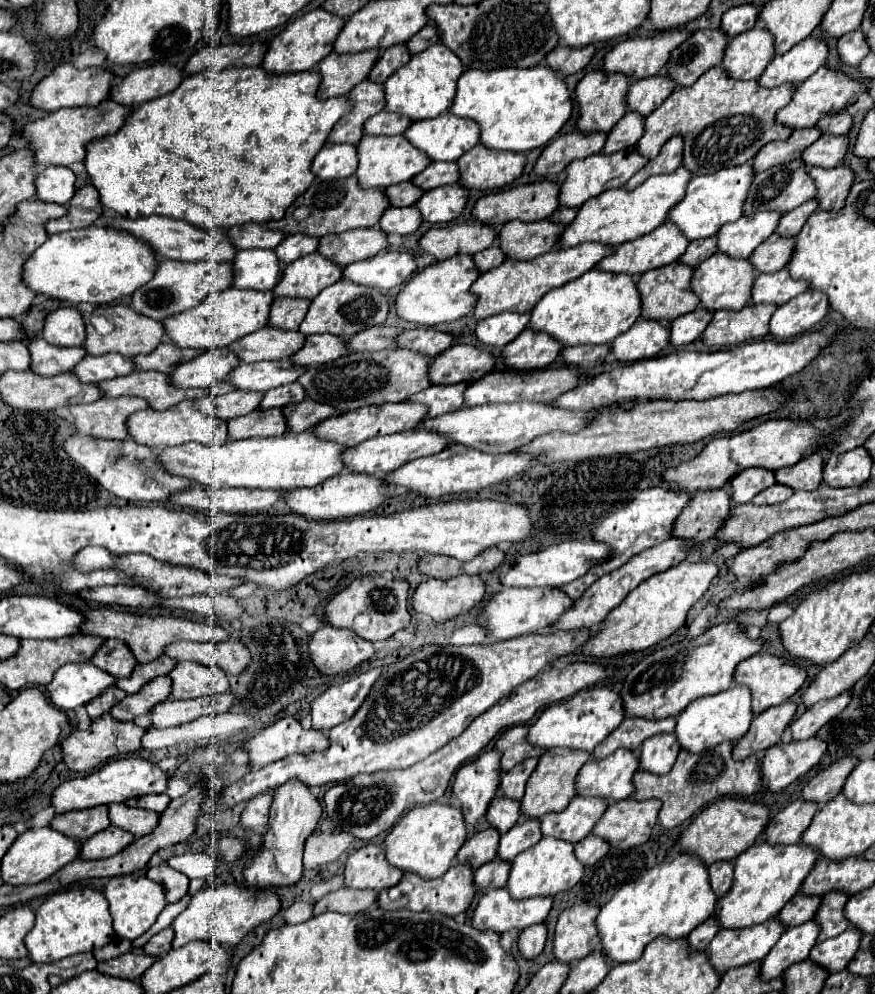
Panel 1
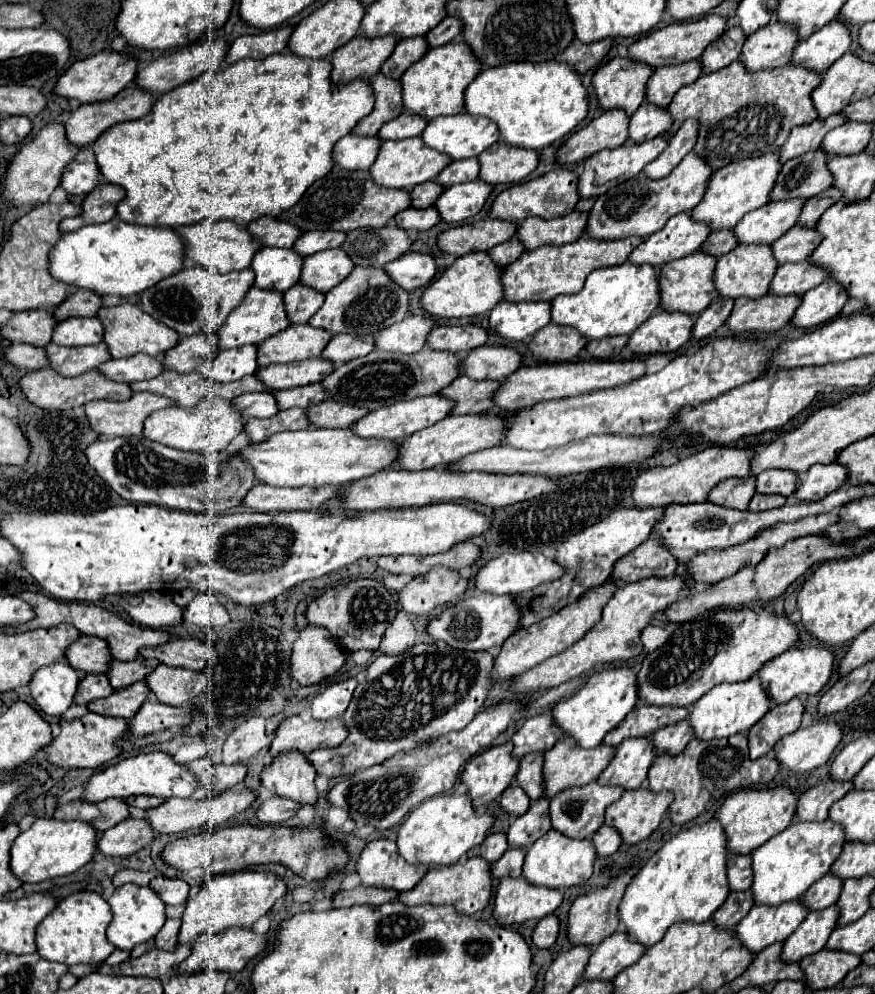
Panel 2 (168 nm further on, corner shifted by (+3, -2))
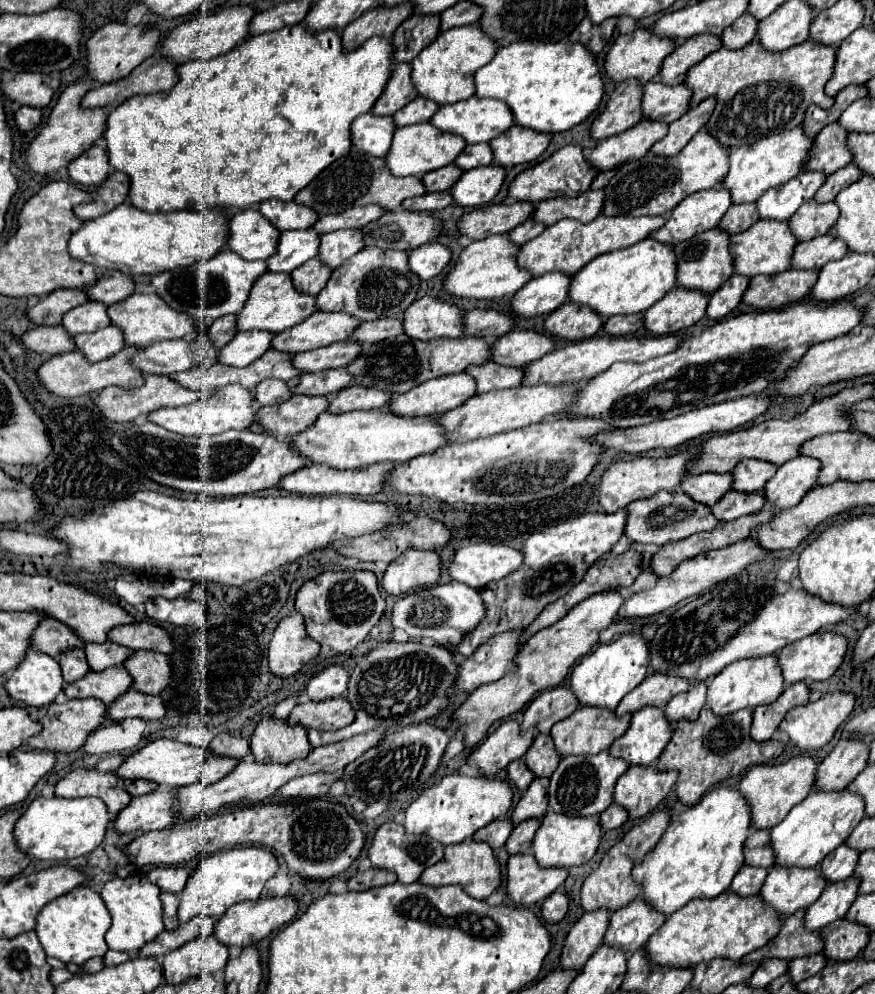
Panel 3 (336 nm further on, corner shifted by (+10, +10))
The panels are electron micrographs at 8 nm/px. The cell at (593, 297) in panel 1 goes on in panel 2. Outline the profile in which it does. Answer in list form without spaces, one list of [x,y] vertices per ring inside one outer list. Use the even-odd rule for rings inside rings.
[[[621,264],[593,270],[577,294],[563,294],[551,300],[551,322],[575,328],[587,340],[607,336],[629,336],[659,308],[659,290],[653,266]]]

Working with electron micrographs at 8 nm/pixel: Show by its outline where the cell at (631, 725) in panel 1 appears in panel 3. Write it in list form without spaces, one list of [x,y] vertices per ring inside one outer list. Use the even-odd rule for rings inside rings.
[[[650,674],[642,684],[638,684],[624,700],[618,704],[616,714],[636,712],[644,706],[660,706],[668,704],[670,698],[674,698],[680,692],[686,692],[690,688],[690,682],[676,676],[664,676],[664,674]]]

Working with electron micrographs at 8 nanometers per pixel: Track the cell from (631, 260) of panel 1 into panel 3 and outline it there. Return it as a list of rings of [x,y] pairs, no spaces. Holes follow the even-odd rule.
[[[720,186],[690,194],[684,202],[676,206],[676,210],[668,214],[666,224],[656,230],[650,238],[666,244],[688,240],[698,232],[718,226],[728,206],[732,206],[732,200],[728,192],[724,192],[724,188]]]

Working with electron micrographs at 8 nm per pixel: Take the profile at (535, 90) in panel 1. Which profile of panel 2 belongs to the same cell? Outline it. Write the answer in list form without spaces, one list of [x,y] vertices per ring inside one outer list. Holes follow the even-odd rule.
[[[517,62],[481,70],[465,90],[465,112],[493,120],[505,144],[541,150],[561,140],[587,116],[587,90],[567,64]]]

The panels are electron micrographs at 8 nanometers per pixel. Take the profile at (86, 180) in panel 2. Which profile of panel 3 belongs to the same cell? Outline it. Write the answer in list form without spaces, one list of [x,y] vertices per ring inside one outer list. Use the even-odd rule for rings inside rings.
[[[94,145],[78,156],[70,166],[70,176],[84,186],[100,186],[104,178],[110,176],[110,164],[108,164],[108,150],[106,146]]]

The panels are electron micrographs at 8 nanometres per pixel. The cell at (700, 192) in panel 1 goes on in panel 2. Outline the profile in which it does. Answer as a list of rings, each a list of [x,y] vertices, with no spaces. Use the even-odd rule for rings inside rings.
[[[763,154],[751,160],[733,162],[721,170],[717,170],[705,188],[703,200],[691,210],[691,218],[695,222],[707,224],[711,230],[719,228],[735,228],[735,224],[751,210],[757,210],[769,202],[769,190],[775,184],[775,178],[779,174],[779,158],[777,154]]]

